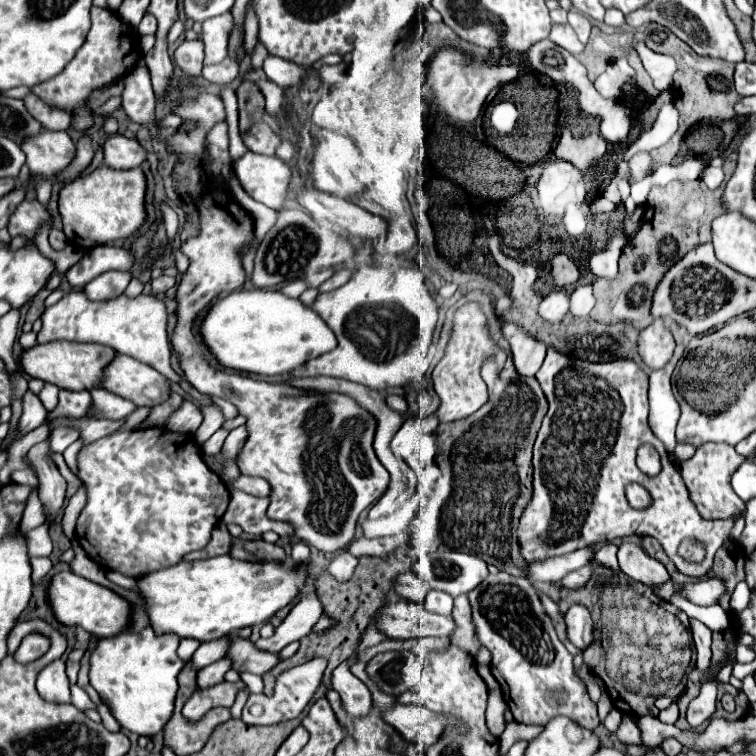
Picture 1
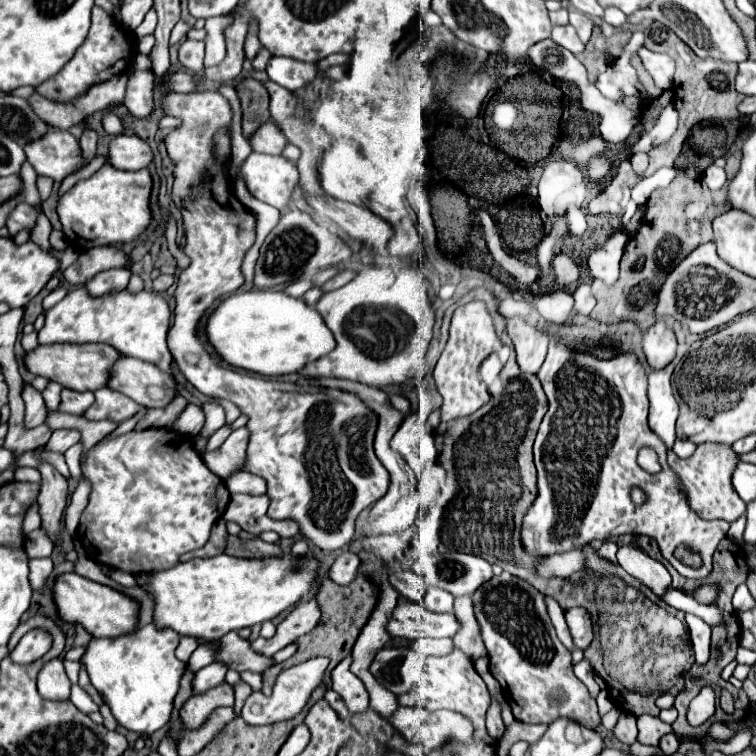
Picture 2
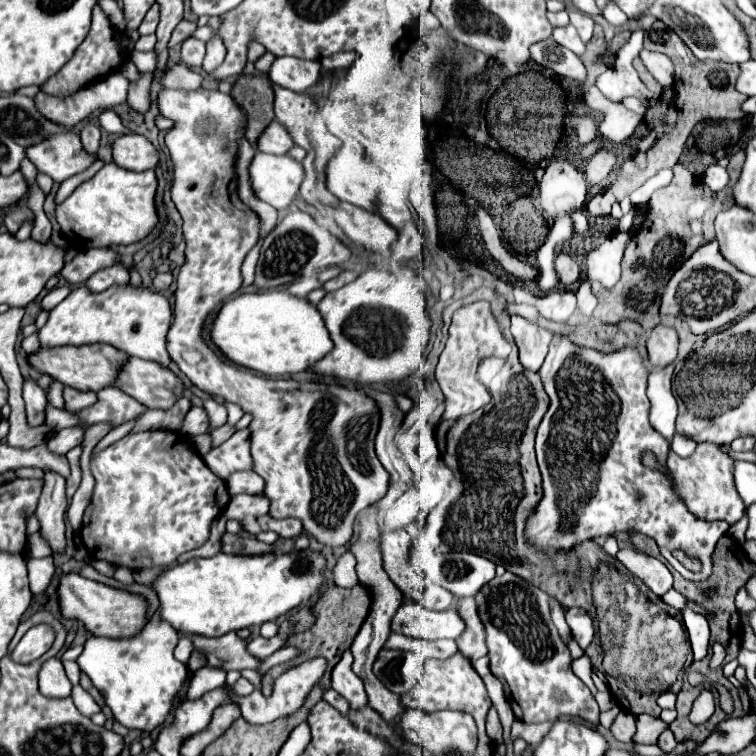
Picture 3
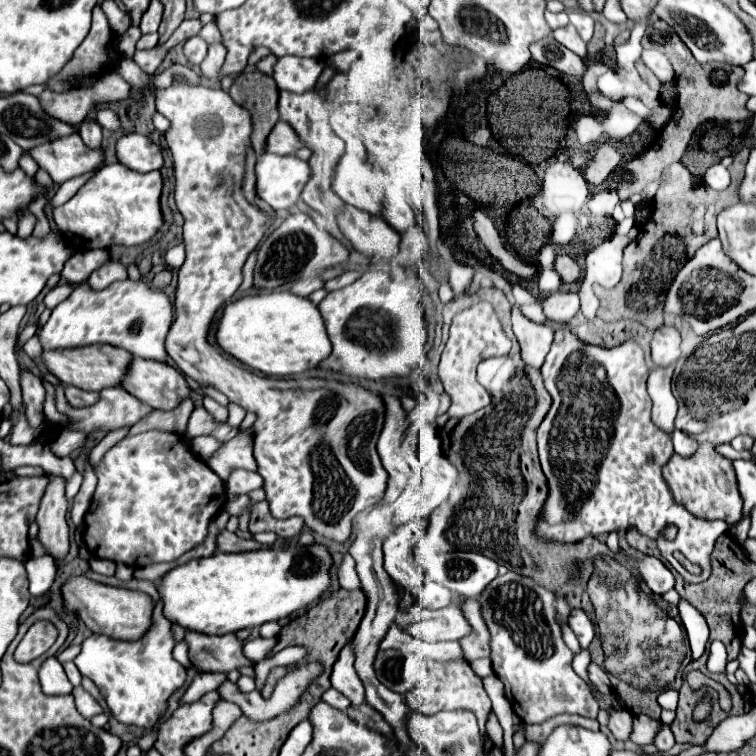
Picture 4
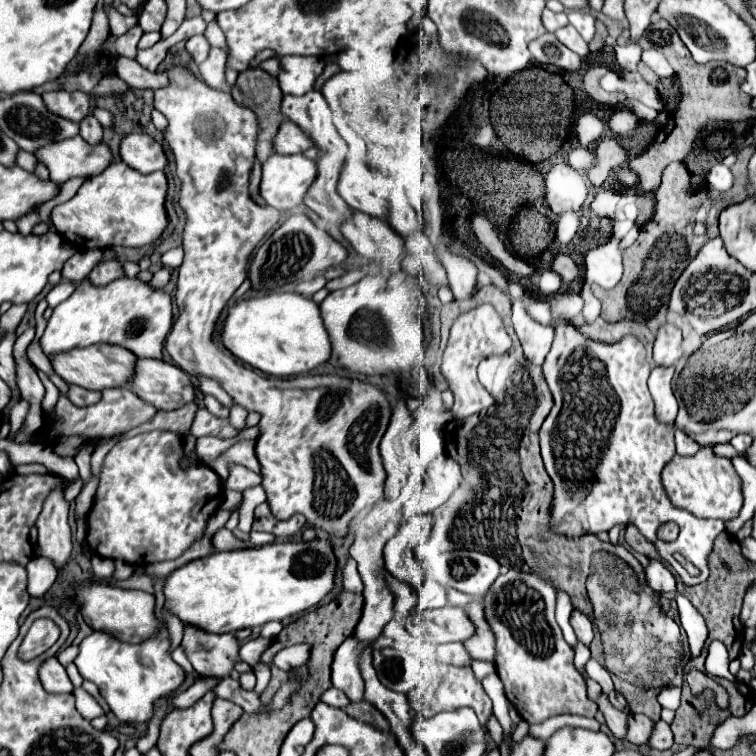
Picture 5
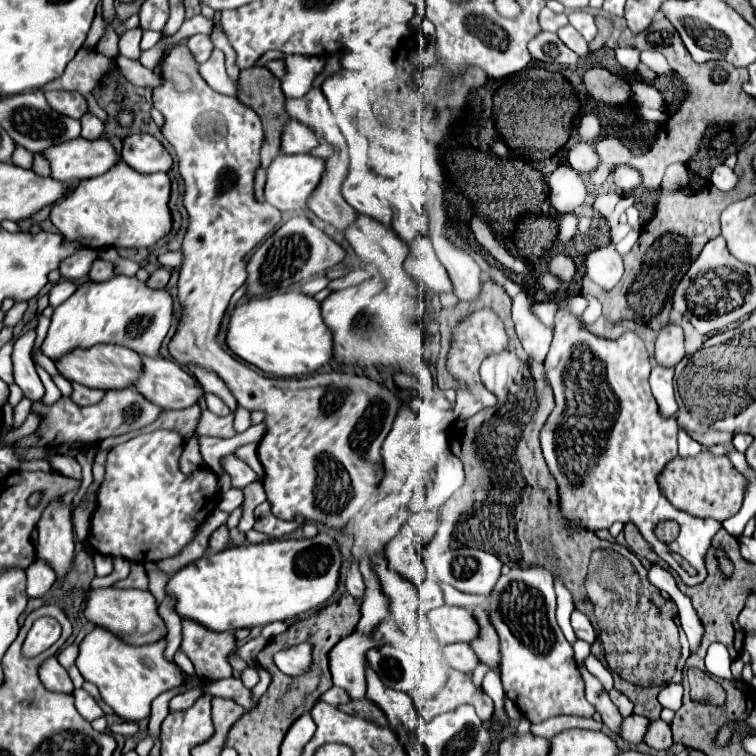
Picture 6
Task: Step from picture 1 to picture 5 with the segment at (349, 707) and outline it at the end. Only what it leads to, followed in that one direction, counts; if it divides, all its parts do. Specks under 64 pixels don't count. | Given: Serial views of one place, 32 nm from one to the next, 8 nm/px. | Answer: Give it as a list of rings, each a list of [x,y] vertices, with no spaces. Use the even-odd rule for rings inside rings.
[[[348,638],[334,656],[332,664],[332,686],[342,690],[352,702],[364,700],[364,680],[358,668],[358,652],[360,642],[356,638]]]

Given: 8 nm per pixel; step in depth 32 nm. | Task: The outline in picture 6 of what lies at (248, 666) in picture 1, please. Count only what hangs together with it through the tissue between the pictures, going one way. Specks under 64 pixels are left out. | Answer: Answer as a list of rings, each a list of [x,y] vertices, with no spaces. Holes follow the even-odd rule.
[[[184,624],[182,652],[192,660],[198,678],[220,680],[232,676],[228,658],[236,652],[238,642],[232,632],[204,632],[200,624]]]

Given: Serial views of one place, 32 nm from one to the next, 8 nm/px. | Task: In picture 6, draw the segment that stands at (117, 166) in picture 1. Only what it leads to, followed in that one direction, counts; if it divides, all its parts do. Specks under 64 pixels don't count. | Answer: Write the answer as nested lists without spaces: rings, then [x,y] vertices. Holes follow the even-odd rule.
[[[130,134],[122,142],[122,160],[136,172],[168,172],[172,158],[168,150],[150,134]]]

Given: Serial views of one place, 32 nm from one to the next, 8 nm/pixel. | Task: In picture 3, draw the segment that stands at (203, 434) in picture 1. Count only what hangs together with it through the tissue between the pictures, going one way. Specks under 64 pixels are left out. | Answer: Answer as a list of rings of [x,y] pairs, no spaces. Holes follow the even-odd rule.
[[[206,400],[204,402],[204,410],[208,412],[208,420],[212,428],[218,428],[222,424],[226,424],[226,408],[222,404],[218,404],[216,400]]]

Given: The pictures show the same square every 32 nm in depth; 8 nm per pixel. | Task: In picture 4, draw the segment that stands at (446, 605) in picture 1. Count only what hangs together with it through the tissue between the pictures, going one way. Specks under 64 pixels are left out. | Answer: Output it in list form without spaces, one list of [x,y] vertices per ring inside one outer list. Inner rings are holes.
[[[428,582],[424,586],[420,604],[430,608],[430,610],[440,610],[440,608],[446,608],[446,606],[452,604],[452,594],[448,592],[448,588],[444,588],[440,584],[434,584],[434,582]]]

